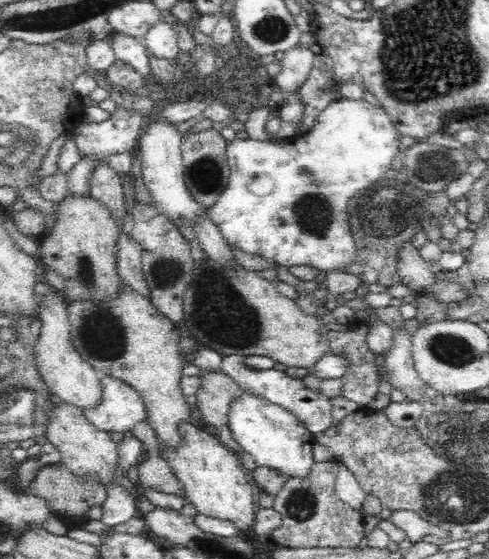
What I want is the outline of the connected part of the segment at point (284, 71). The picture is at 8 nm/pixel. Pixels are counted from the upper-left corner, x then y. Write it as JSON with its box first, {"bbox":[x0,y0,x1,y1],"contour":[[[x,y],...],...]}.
{"bbox":[273,44,314,93],"contour":[[[298,44],[285,51],[280,60],[281,70],[273,81],[285,93],[299,93],[302,84],[308,79],[314,62],[314,52],[308,46]]]}

